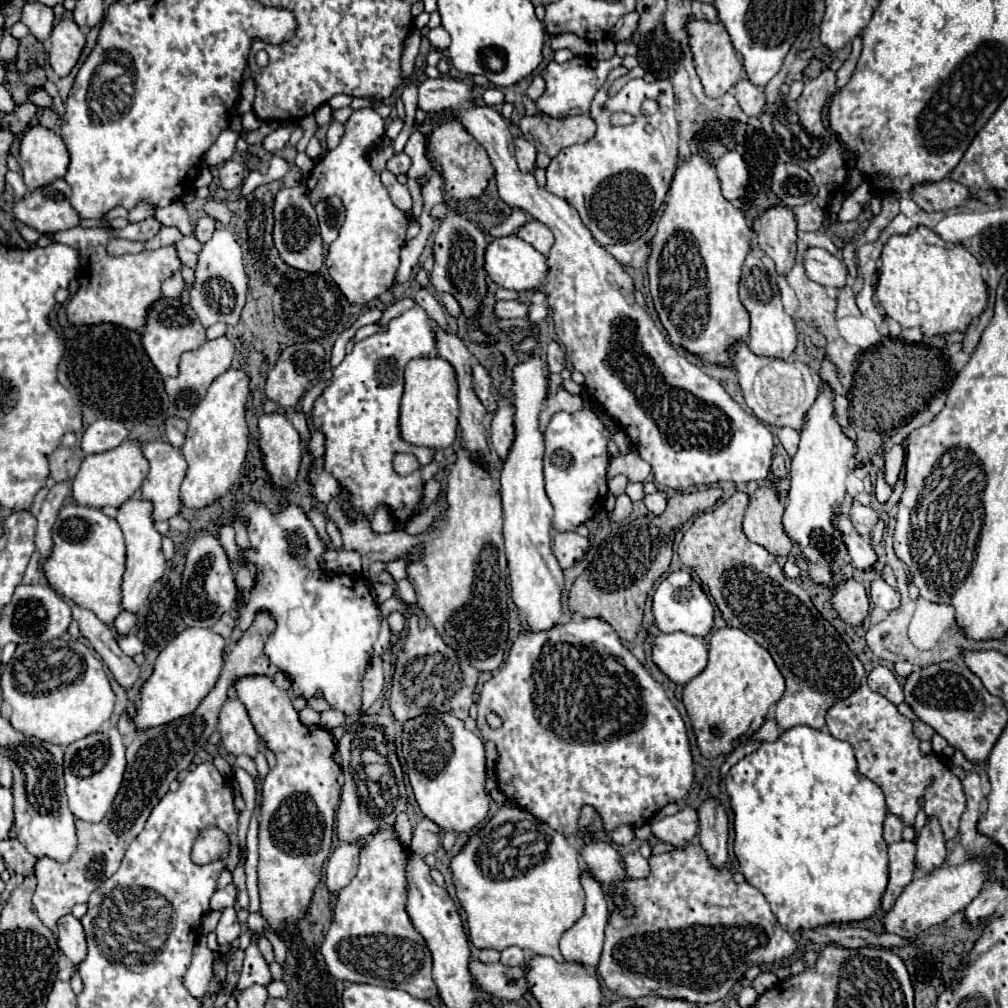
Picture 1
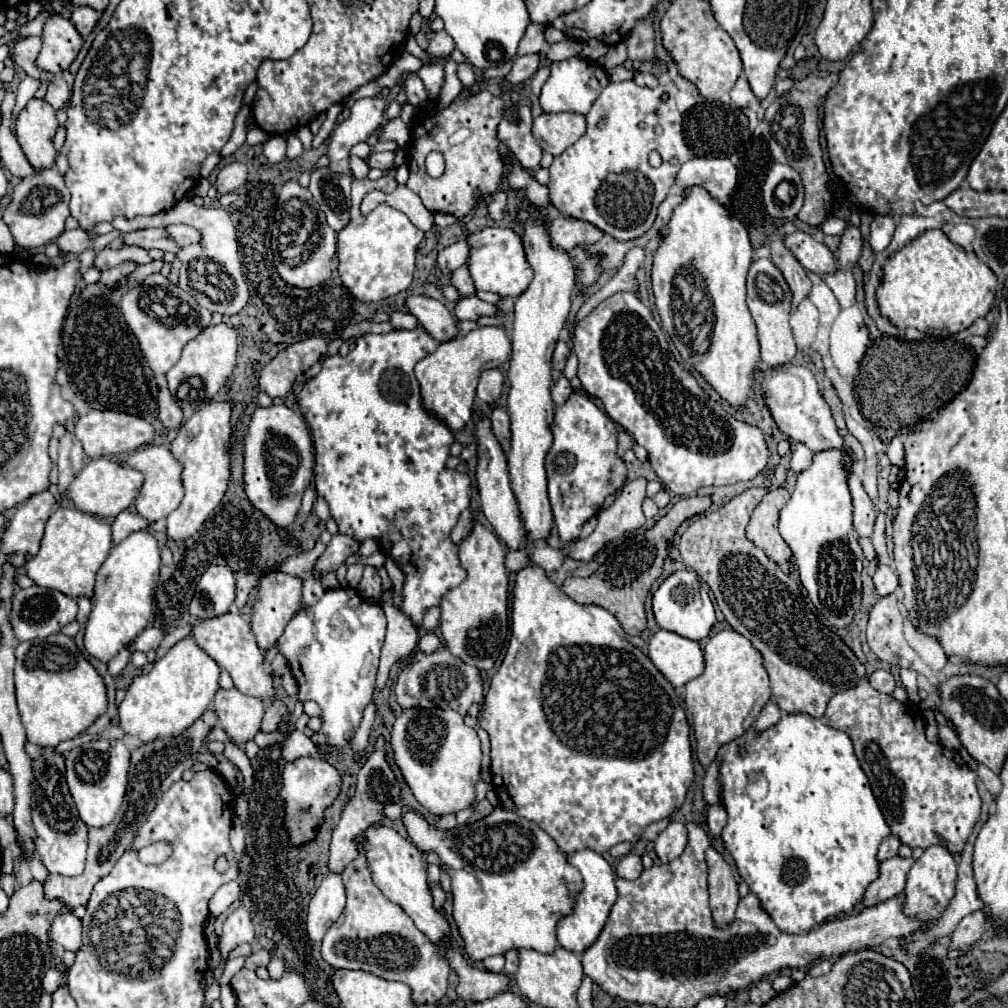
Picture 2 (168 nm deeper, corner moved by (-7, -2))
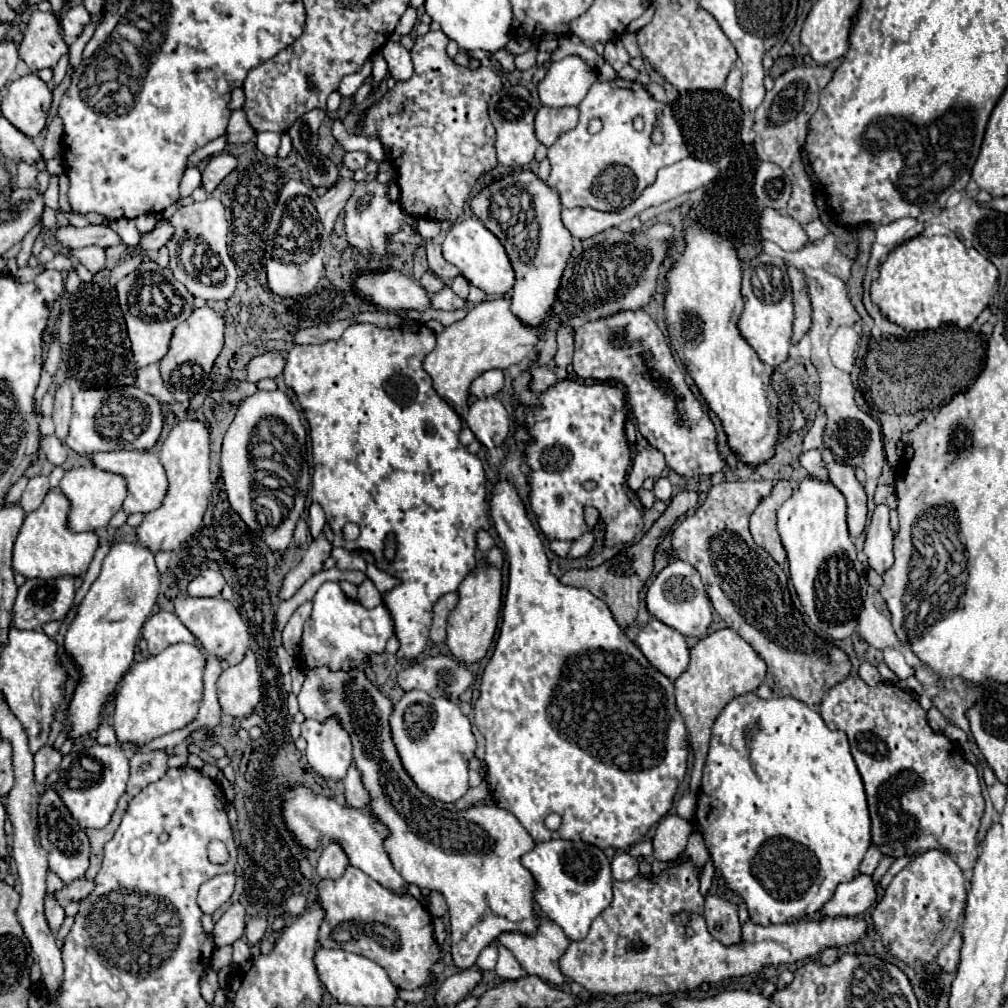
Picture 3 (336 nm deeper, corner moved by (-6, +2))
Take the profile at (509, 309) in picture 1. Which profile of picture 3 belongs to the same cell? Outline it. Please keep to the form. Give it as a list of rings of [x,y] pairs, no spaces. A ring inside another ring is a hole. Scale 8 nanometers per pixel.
[[[444,287],[442,291],[436,291],[430,297],[430,307],[432,309],[442,309],[442,311],[454,311],[454,309],[462,309],[464,307],[464,299],[460,299],[450,287]]]

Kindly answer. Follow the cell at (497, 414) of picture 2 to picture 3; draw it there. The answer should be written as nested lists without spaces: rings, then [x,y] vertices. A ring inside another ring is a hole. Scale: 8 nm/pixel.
[[[484,397],[484,399],[476,399],[470,405],[466,423],[482,445],[493,448],[502,445],[502,441],[506,439],[510,419],[504,405],[498,399]]]

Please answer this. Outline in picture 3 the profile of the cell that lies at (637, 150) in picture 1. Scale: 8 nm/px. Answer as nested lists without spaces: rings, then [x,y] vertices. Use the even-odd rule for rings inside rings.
[[[596,81],[590,87],[584,101],[578,105],[578,109],[578,125],[572,131],[560,135],[556,143],[548,147],[552,173],[546,183],[558,189],[564,207],[592,207],[600,211],[618,211],[630,205],[642,193],[642,189],[654,181],[658,169],[688,157],[688,149],[684,145],[678,123],[670,113],[670,107],[652,99],[652,95],[636,81]],[[658,113],[662,113],[660,127],[664,133],[664,141],[660,145],[654,145],[650,141],[650,131],[658,119]],[[636,115],[644,119],[642,131],[636,131],[632,125]],[[590,119],[602,121],[600,133],[588,133],[586,127]]]

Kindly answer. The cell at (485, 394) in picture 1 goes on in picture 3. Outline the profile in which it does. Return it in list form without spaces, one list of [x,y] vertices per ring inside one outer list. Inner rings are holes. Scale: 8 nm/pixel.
[[[492,369],[492,371],[486,371],[482,373],[480,377],[476,377],[470,385],[470,393],[474,397],[490,397],[490,395],[496,395],[504,385],[504,375],[502,371],[498,369]]]

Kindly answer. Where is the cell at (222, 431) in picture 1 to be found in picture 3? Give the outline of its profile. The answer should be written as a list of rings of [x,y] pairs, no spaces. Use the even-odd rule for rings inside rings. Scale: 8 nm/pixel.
[[[186,419],[178,423],[170,431],[170,435],[166,437],[160,449],[160,463],[164,465],[168,477],[168,493],[164,497],[164,503],[156,511],[146,513],[142,523],[136,527],[136,539],[140,545],[148,547],[152,553],[174,551],[190,535],[196,533],[196,529],[202,523],[204,511],[208,507],[208,497],[212,493],[208,461],[210,461],[208,427],[202,421],[194,421],[194,419]]]

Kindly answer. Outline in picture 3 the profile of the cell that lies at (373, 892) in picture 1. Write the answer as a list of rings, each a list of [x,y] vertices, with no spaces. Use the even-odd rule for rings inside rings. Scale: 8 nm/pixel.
[[[348,867],[336,881],[322,879],[316,885],[316,899],[324,909],[318,933],[322,947],[344,949],[376,961],[398,989],[418,989],[430,981],[430,967],[438,961],[440,949],[434,941],[432,915],[426,907],[422,911],[418,899],[388,891],[356,867]]]

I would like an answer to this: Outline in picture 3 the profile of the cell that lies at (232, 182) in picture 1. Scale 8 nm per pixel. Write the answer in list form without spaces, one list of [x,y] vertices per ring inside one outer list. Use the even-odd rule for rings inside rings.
[[[220,153],[220,155],[214,155],[206,169],[202,171],[202,189],[206,193],[212,193],[216,189],[216,185],[236,167],[236,157],[228,155],[228,153]]]

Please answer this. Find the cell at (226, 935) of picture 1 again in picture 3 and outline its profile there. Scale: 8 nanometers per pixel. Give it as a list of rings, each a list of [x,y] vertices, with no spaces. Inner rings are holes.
[[[234,903],[228,907],[228,911],[220,917],[220,921],[212,929],[212,937],[216,947],[232,945],[236,939],[244,935],[246,929],[246,913],[240,903]]]

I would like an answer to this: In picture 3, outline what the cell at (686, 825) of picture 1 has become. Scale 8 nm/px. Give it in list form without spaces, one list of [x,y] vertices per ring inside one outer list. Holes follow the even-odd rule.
[[[666,815],[656,827],[652,839],[652,849],[654,849],[652,855],[658,861],[672,863],[686,849],[690,833],[692,825],[686,819],[680,819],[678,815]]]

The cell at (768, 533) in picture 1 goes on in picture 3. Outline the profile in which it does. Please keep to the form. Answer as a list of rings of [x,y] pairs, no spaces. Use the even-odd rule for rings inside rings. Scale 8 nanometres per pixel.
[[[780,479],[774,487],[772,493],[756,507],[756,511],[750,517],[750,533],[754,541],[768,551],[768,555],[782,565],[786,561],[786,551],[780,543],[778,531],[776,531],[776,511],[778,507],[792,495],[792,487],[786,479]]]

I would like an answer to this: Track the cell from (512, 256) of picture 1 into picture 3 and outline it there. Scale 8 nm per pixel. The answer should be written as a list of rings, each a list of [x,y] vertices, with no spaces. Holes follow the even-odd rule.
[[[476,217],[456,221],[442,241],[442,255],[448,263],[458,267],[460,275],[486,295],[504,295],[514,287],[514,269],[502,243]]]

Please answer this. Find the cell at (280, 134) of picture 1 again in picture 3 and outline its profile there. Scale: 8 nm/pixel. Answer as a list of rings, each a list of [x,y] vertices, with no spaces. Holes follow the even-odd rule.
[[[264,131],[256,135],[256,147],[260,151],[264,151],[264,155],[276,155],[278,147],[280,147],[280,133],[274,131]]]

